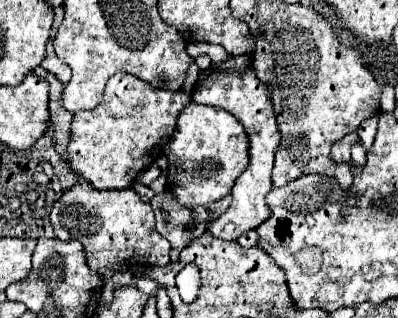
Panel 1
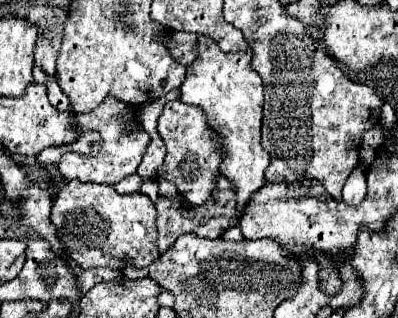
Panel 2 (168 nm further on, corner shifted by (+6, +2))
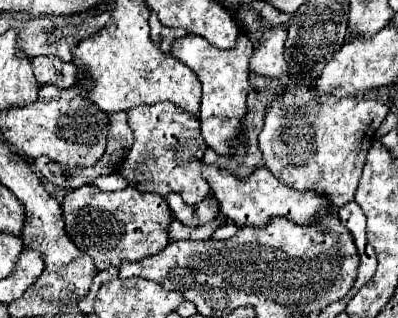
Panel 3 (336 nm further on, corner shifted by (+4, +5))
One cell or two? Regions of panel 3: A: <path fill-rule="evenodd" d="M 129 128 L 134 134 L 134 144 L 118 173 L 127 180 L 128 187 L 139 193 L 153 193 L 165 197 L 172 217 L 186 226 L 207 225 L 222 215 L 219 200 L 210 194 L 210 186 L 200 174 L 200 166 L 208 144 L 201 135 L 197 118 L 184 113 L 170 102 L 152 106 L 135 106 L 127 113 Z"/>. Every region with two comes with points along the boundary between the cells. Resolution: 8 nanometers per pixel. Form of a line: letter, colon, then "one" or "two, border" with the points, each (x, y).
A: two, border (165, 197), (169, 193), (175, 192), (189, 205), (196, 205), (204, 200)

